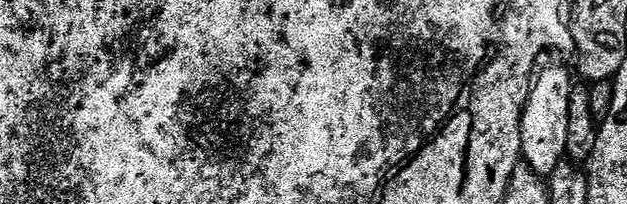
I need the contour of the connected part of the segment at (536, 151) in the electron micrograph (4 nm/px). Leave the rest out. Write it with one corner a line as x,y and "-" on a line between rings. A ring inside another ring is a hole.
548,67
535,76
528,92
528,104
520,122
522,159
532,172
541,177
551,177
558,165
565,162
569,140
570,97
574,88
572,75
564,67

